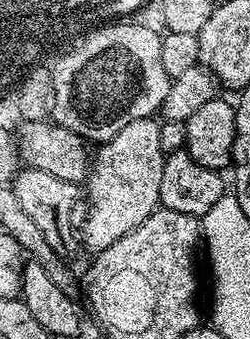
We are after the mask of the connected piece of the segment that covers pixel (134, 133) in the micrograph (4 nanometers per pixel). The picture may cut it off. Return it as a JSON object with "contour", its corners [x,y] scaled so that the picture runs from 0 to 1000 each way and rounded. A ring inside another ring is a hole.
{"contour":[[[616,345],[552,348],[484,389],[468,389],[436,416],[408,422],[376,445],[356,478],[356,499],[340,516],[340,552],[348,549],[348,596],[364,611],[348,619],[348,646],[332,655],[332,714],[364,735],[392,743],[436,732],[484,696],[532,684],[596,634],[616,631],[636,608],[636,569],[644,566],[644,496],[652,493],[656,448],[644,437],[644,389],[636,360]]]}

